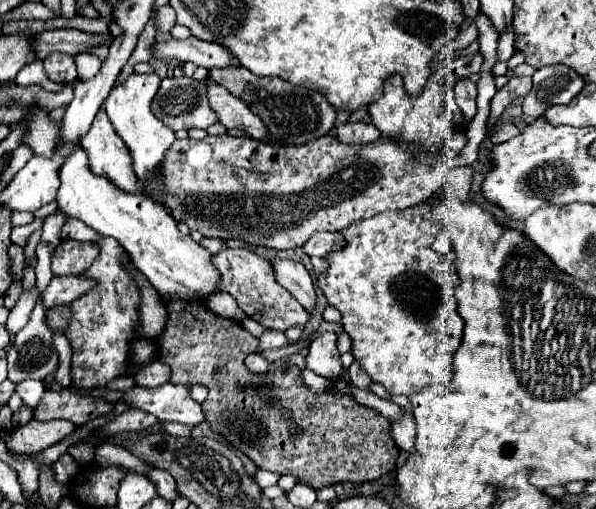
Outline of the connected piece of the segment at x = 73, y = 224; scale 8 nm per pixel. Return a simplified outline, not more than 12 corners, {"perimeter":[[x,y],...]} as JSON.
{"perimeter":[[67,218],[61,238],[95,242],[99,234],[81,220]]}

